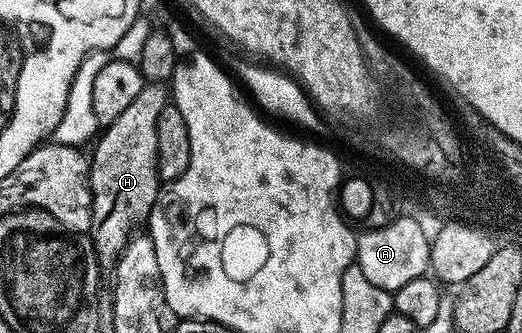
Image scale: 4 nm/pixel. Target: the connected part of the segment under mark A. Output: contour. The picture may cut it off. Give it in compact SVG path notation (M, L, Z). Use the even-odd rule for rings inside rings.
M396 218L385 226L372 226L357 233L355 265L362 268L362 276L366 276L370 284L378 284L378 288L394 292L407 281L425 277L429 273L430 234L424 231L425 223L416 218Z

